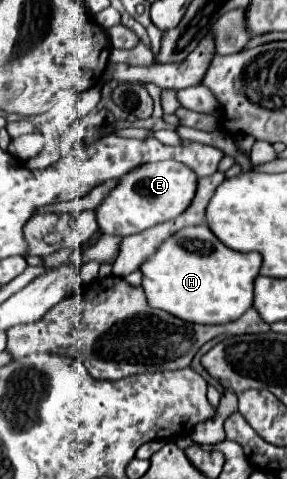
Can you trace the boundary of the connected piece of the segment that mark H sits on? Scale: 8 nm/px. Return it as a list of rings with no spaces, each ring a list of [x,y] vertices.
[[[192,226],[170,236],[160,246],[160,250],[140,266],[144,274],[142,288],[152,308],[162,308],[194,324],[226,324],[226,322],[238,320],[252,306],[254,280],[260,274],[260,264],[262,264],[262,256],[258,252],[248,252],[248,254],[236,252],[224,246],[208,226]]]

